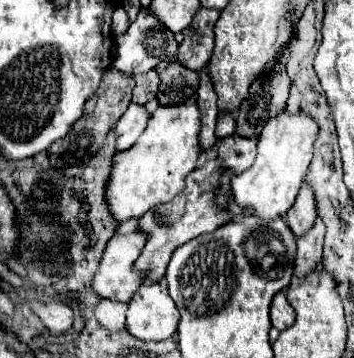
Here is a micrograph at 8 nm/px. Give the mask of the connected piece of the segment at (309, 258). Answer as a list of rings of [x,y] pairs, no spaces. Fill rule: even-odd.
[[[316,218],[316,224],[298,238],[298,250],[294,260],[294,276],[304,278],[308,272],[316,270],[316,266],[322,260],[322,242],[324,242],[324,224],[320,218]]]

